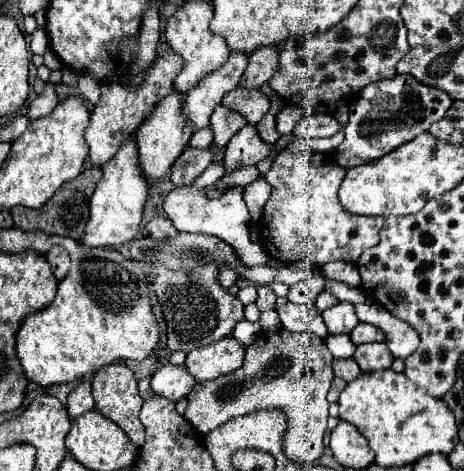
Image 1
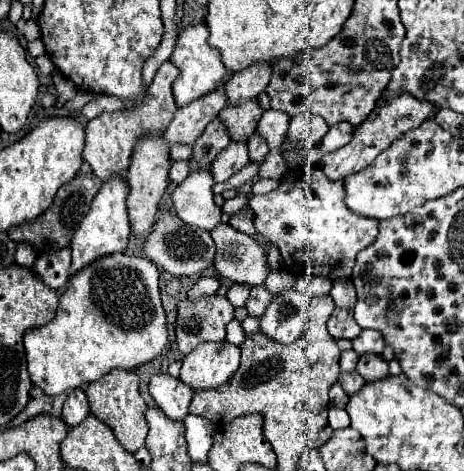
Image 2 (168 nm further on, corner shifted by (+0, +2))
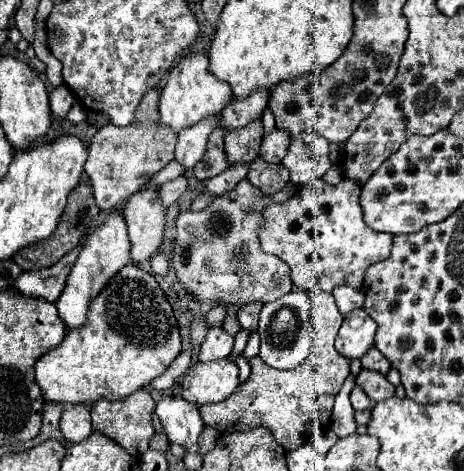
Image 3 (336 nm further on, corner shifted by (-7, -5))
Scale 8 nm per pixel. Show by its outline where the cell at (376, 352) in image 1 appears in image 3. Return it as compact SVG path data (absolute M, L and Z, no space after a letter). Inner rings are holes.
M360 370L356 384L368 394L370 400L380 402L380 400L388 400L394 396L394 386L386 380L384 374L376 372L376 370Z

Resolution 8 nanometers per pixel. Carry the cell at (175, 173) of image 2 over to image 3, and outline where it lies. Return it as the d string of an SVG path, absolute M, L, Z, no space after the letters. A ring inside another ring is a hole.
M178 176L176 180L172 182L166 182L162 188L160 188L160 198L162 198L162 204L168 208L170 204L174 204L188 188L188 180L186 176Z

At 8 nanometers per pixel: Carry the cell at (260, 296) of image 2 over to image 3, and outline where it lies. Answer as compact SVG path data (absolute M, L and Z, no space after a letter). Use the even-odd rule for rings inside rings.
M244 304L238 312L238 322L242 328L246 330L256 330L258 328L258 318L260 318L260 310L262 310L262 304Z

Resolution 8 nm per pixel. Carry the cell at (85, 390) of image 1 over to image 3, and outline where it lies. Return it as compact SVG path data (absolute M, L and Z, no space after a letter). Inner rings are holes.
M74 404L64 410L60 420L60 430L68 442L80 442L92 434L90 408L86 404Z

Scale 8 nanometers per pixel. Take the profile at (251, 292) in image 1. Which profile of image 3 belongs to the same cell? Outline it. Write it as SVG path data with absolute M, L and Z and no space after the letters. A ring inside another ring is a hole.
M228 304L228 312L226 312L226 320L224 320L224 330L228 334L236 334L240 330L238 312L240 312L240 306L238 304Z

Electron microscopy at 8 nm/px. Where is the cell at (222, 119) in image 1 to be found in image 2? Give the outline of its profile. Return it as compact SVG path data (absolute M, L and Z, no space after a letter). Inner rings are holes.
M215 119L207 125L203 135L193 143L193 159L201 167L209 167L211 161L219 155L219 151L223 151L229 143L231 141L229 141L225 125L219 119Z

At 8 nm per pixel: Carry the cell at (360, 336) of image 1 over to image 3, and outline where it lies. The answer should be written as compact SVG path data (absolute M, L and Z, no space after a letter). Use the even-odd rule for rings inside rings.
M370 348L370 350L362 356L362 368L368 368L368 370L376 370L376 372L386 374L388 368L390 368L390 362L386 360L384 354L378 352L378 348Z

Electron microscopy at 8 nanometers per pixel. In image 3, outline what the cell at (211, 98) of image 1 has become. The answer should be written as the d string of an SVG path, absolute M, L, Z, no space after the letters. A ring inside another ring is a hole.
M208 114L198 124L180 130L176 144L176 160L182 162L186 168L194 168L194 164L204 156L206 140L214 128L220 128L220 114Z

